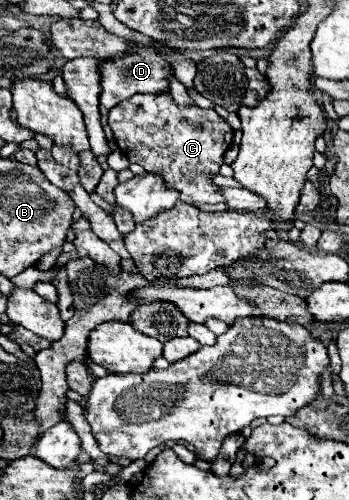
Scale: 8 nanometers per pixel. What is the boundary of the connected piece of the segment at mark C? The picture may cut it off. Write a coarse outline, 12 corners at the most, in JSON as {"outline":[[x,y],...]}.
{"outline":[[168,92],[108,112],[126,158],[186,204],[224,202],[208,176],[234,130]]}

